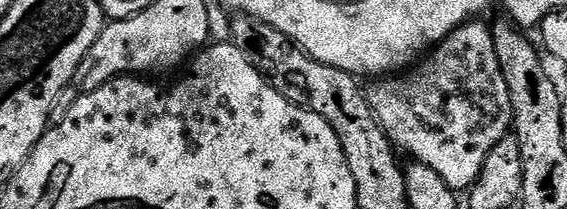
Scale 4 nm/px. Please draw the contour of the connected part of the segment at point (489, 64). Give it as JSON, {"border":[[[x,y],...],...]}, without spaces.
{"border":[[[478,18],[467,20],[449,32],[417,66],[401,74],[375,79],[371,83],[374,85],[365,89],[368,106],[372,106],[380,126],[395,149],[399,153],[407,152],[411,161],[432,166],[448,187],[455,190],[469,189],[478,181],[492,146],[508,135],[514,123],[508,82],[504,82],[504,74],[496,58],[494,34],[491,25],[482,22]]]}

